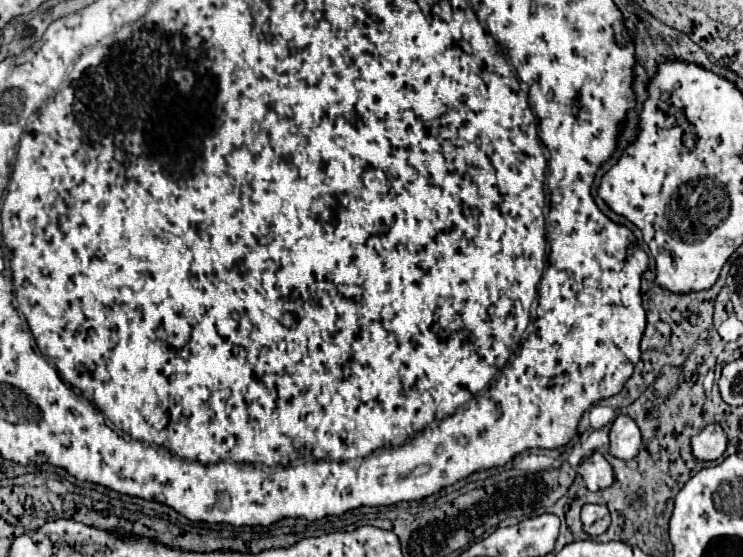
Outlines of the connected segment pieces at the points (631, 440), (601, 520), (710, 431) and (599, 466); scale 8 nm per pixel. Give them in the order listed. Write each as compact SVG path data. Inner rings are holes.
M617 416L613 426L611 426L611 456L621 458L621 460L631 460L637 456L639 448L641 448L641 432L635 424L633 418L629 416Z
M585 504L581 510L581 522L583 522L583 530L589 536L599 536L611 524L609 510L605 506L599 506L599 504Z
M709 424L691 438L691 448L697 460L717 460L727 450L727 434L719 424Z
M595 452L593 456L589 456L587 460L581 462L579 474L583 476L585 486L587 486L591 492L609 488L609 486L615 482L613 468L611 468L611 464L605 460L605 456L603 456L601 452Z

